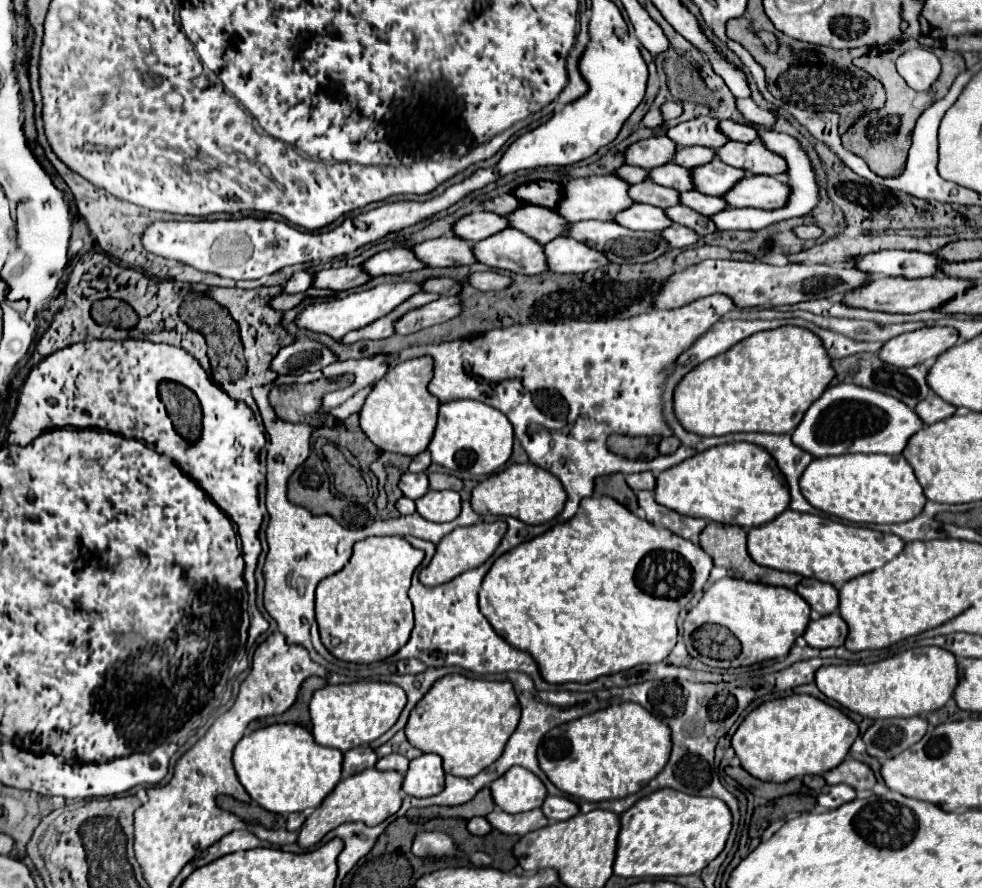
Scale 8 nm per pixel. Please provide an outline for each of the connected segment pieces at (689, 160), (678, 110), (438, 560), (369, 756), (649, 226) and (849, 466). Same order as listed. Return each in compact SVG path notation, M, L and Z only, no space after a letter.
M686 147L686 149L678 151L674 163L680 163L680 165L692 169L692 167L710 163L714 159L716 159L716 151L714 149L708 149L708 147Z
M668 101L668 103L664 103L664 105L662 105L662 115L664 115L664 119L666 119L666 121L680 117L680 115L682 115L682 111L684 111L684 109L680 107L680 103L674 103L674 101Z
M502 519L494 521L494 523L476 523L470 527L456 527L452 533L448 533L436 547L436 555L432 557L430 565L424 567L420 571L420 583L434 587L434 585L442 585L452 581L456 575L468 571L468 569L476 569L480 567L500 545L504 533L506 533L506 523Z
M360 745L360 747L354 747L354 749L344 753L342 771L346 771L348 775L356 775L356 773L360 773L364 769L374 767L376 761L378 761L376 751L370 745Z
M632 205L632 209L622 211L616 219L628 229L646 229L646 231L662 231L662 227L672 225L672 221L664 215L664 209L658 209L654 205Z
M838 455L838 457L822 457L814 459L800 477L800 491L808 499L808 503L824 513L836 515L854 523L902 523L914 519L928 501L924 489L920 487L910 463L904 455Z

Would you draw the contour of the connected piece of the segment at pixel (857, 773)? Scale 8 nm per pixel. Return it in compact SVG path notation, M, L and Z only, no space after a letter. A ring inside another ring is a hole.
M846 759L844 763L840 763L836 769L828 771L822 775L826 779L828 785L836 785L836 783L846 783L850 787L854 787L856 791L858 789L872 789L876 785L876 775L874 771L856 761L856 759Z

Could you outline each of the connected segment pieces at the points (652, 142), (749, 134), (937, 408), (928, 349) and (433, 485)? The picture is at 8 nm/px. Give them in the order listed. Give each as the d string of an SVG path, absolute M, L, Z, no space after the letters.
M650 137L650 139L638 141L636 145L628 147L624 155L626 155L628 165L652 169L664 163L670 163L676 151L678 151L676 143L672 143L668 137Z
M722 121L722 131L726 131L726 135L732 135L732 139L736 141L756 141L760 139L758 135L758 129L754 125L748 125L748 123L736 123L736 121Z
M938 395L930 397L930 399L924 399L916 405L914 409L918 413L918 417L926 423L926 425L932 425L932 423L938 423L942 419L948 419L956 413L956 407L946 403L944 399L940 399Z
M922 327L918 331L892 337L884 343L878 355L884 363L894 367L914 367L954 347L958 337L958 331L952 327Z
M430 473L430 489L434 491L442 491L442 489L452 489L452 491L460 491L462 489L462 481L458 477L452 475L442 475L442 473Z

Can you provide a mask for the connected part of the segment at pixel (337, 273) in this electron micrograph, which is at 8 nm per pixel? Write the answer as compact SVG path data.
M340 267L340 269L322 269L316 273L314 287L332 289L332 291L348 291L366 285L372 279L362 267Z

